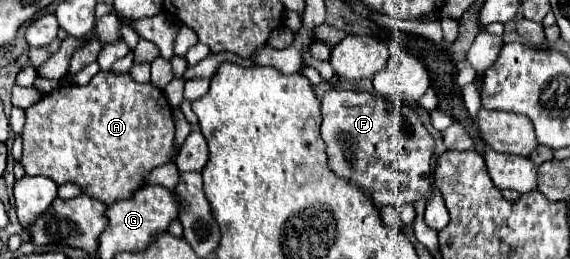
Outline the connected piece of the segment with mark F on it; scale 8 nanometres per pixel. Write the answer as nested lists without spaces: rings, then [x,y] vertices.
[[[330,89],[322,97],[322,139],[328,147],[330,167],[340,177],[348,177],[352,183],[362,185],[364,191],[372,197],[374,205],[402,207],[404,203],[414,203],[416,199],[428,201],[428,195],[434,187],[430,181],[434,139],[408,105],[388,105],[382,97],[366,91]]]

